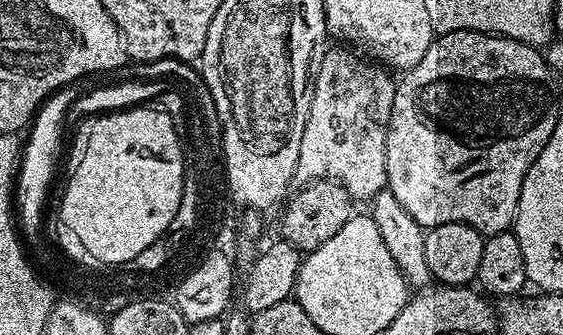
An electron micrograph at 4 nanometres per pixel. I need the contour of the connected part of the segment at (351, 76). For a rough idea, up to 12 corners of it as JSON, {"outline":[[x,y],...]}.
{"outline":[[343,44],[321,55],[295,178],[385,189],[397,85]]}

